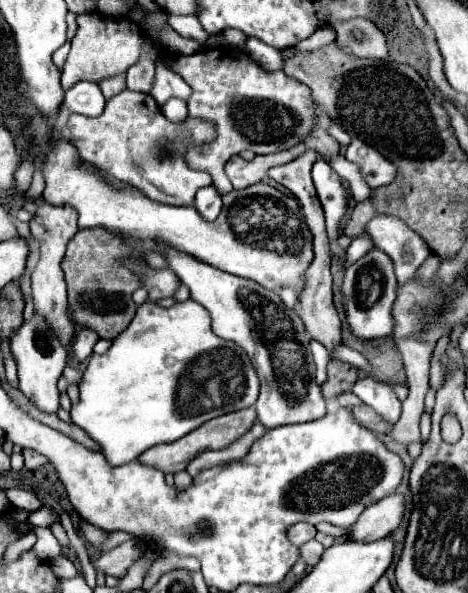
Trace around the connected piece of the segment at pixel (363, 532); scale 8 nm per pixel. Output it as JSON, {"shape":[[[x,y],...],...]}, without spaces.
{"shape":[[[390,494],[362,512],[358,522],[350,530],[350,538],[360,542],[380,540],[400,526],[402,516],[404,516],[404,496]]]}

